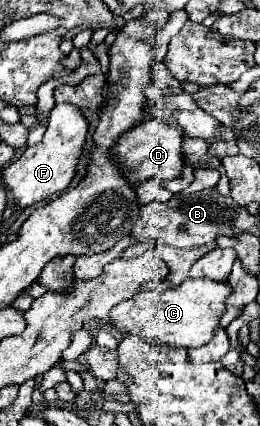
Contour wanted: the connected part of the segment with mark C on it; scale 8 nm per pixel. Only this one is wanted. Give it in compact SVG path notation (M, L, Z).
M187 277L179 287L139 291L135 297L121 301L109 313L109 325L127 335L137 335L149 345L167 347L201 347L205 345L219 325L219 317L225 311L225 297L229 295L227 283L209 279Z

